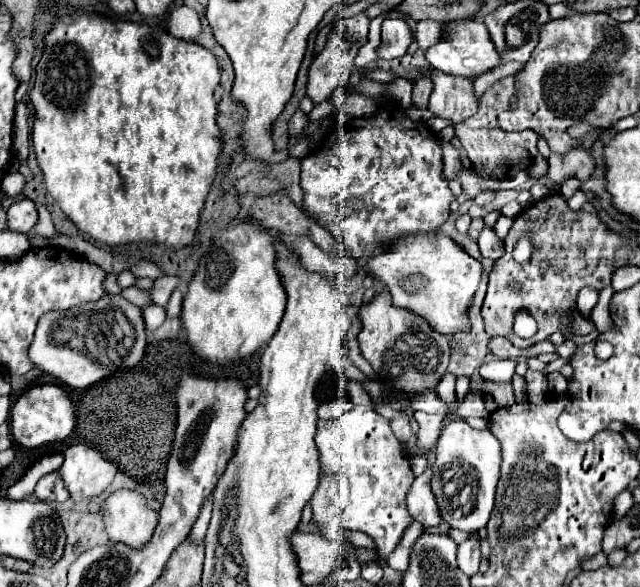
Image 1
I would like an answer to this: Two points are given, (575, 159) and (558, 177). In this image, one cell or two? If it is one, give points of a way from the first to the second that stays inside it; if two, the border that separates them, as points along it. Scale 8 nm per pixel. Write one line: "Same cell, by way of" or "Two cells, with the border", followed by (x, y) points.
Same cell, by way of (567, 169)

